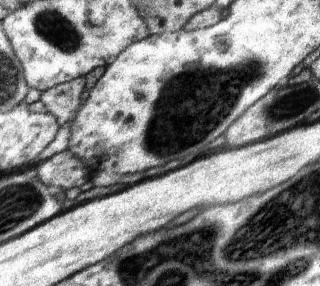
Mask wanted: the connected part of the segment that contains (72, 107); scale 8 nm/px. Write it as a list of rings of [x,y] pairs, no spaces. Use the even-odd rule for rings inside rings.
[[[80,77],[42,92],[40,101],[44,104],[46,112],[56,118],[59,126],[74,121],[76,112],[82,104],[81,94],[85,84],[85,78]]]

